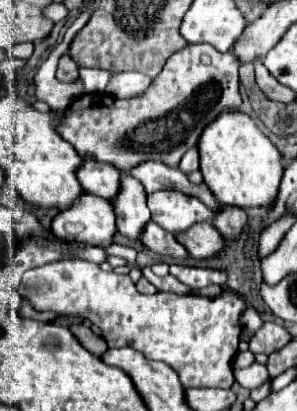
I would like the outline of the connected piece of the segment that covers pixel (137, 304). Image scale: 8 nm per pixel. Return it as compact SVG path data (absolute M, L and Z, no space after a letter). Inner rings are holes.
M63 258L47 266L27 270L21 282L23 282L23 298L29 300L35 310L49 310L55 314L67 314L89 320L91 324L101 328L109 348L125 348L125 346L135 348L151 360L161 360L169 364L179 374L183 388L211 388L211 386L231 388L235 382L231 362L239 346L239 334L241 334L239 314L247 308L247 304L243 302L241 296L233 292L225 290L217 298L207 298L199 294L173 294L173 292L155 292L151 296L145 296L135 288L133 280L127 274L103 272L97 264L79 258Z

